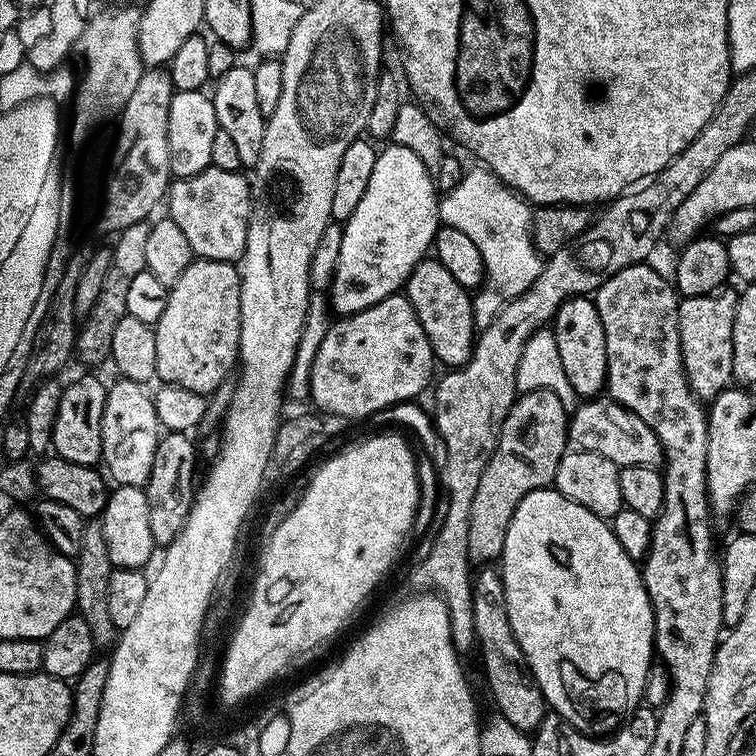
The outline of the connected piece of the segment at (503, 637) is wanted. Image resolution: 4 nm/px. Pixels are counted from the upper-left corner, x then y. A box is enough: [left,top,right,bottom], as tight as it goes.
[472,566,546,734]

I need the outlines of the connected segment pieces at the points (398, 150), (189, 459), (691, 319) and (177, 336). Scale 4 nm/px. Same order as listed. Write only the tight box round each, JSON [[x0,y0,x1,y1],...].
[[330,142,441,317],[143,431,196,546],[678,290,737,402],[154,259,240,396]]

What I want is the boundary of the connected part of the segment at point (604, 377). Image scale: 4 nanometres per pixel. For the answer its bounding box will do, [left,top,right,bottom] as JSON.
[550,295,608,398]

